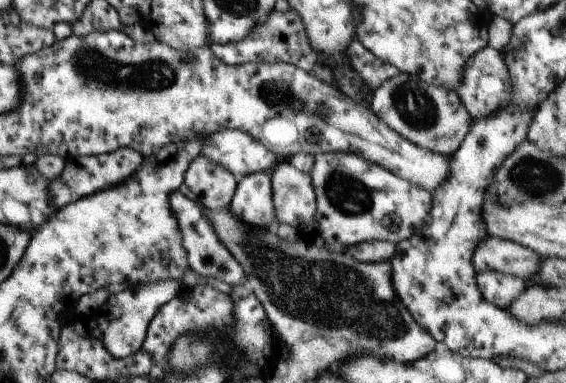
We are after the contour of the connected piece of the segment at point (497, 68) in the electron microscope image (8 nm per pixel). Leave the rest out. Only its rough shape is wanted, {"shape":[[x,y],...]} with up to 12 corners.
{"shape":[[487,47],[456,93],[474,122],[509,106],[511,76]]}

